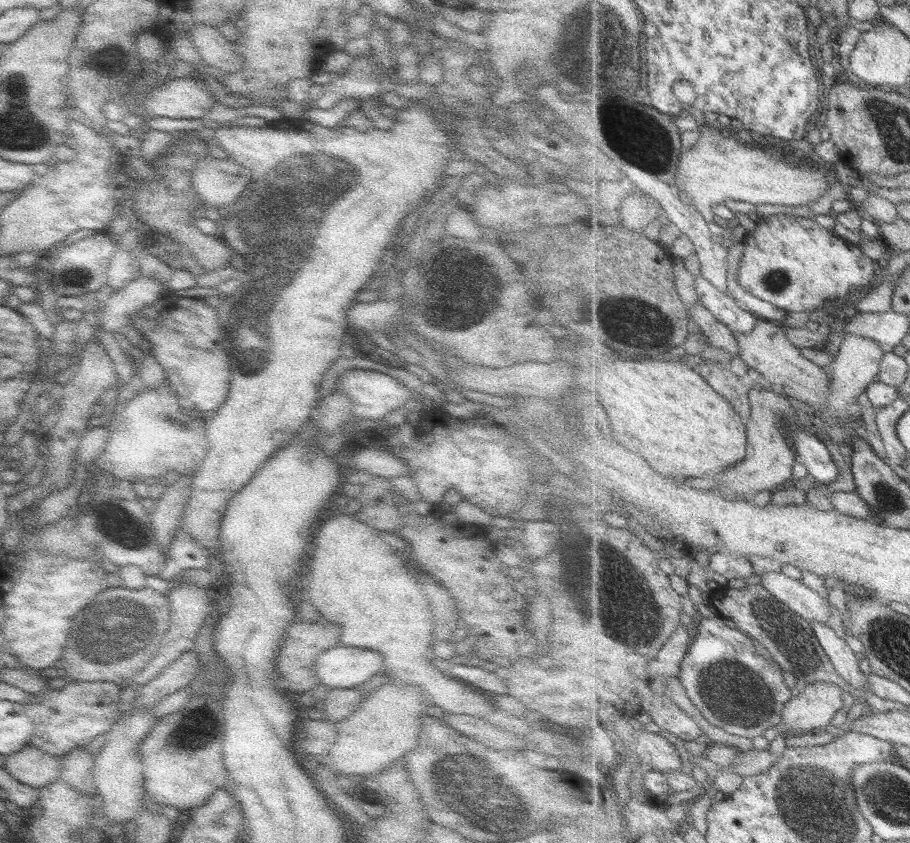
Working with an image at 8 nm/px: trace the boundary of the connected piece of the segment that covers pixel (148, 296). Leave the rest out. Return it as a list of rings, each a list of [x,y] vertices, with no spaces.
[[[152,276],[137,277],[129,284],[126,284],[126,286],[113,292],[109,299],[102,300],[103,307],[98,310],[99,317],[97,323],[99,323],[105,331],[116,335],[127,326],[127,320],[131,317],[131,314],[137,313],[140,309],[158,300],[165,293],[165,288],[158,278],[152,278]]]

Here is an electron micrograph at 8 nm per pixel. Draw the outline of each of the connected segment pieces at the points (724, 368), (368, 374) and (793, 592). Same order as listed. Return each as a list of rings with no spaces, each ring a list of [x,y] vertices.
[[[705,360],[697,365],[696,369],[704,375],[704,378],[708,378],[708,382],[711,382],[712,386],[716,386],[715,389],[721,395],[724,394],[724,398],[728,398],[736,406],[736,410],[747,424],[753,413],[751,398],[749,397],[752,388],[748,380],[732,372],[729,363]]]
[[[350,369],[337,382],[337,388],[344,391],[353,402],[352,408],[355,419],[382,420],[391,412],[403,409],[404,404],[411,399],[412,390],[408,389],[401,378],[370,370]]]
[[[784,571],[760,574],[763,584],[793,611],[812,622],[830,622],[833,604],[800,580],[790,578]]]

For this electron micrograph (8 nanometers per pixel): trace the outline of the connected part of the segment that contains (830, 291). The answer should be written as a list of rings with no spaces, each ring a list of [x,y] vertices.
[[[788,211],[783,215],[768,216],[762,222],[757,222],[759,226],[756,232],[753,232],[747,239],[745,239],[745,252],[744,256],[740,259],[740,268],[738,270],[738,283],[744,287],[745,290],[751,292],[752,295],[771,302],[778,308],[785,309],[787,312],[806,312],[814,311],[817,308],[822,308],[826,302],[830,300],[838,300],[838,298],[848,298],[848,294],[856,293],[859,289],[863,289],[865,286],[872,285],[872,280],[876,278],[876,262],[872,258],[868,258],[864,251],[860,250],[858,246],[851,244],[840,238],[836,233],[832,234],[828,228],[820,226],[818,222],[813,219],[793,216],[792,211]]]

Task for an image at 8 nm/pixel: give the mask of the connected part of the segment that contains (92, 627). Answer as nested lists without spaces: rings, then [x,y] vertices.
[[[148,586],[140,590],[108,588],[100,592],[94,602],[80,610],[74,618],[70,638],[61,656],[60,670],[69,680],[78,682],[114,682],[125,688],[132,679],[142,673],[157,653],[163,636],[168,632],[171,619],[169,597]]]

